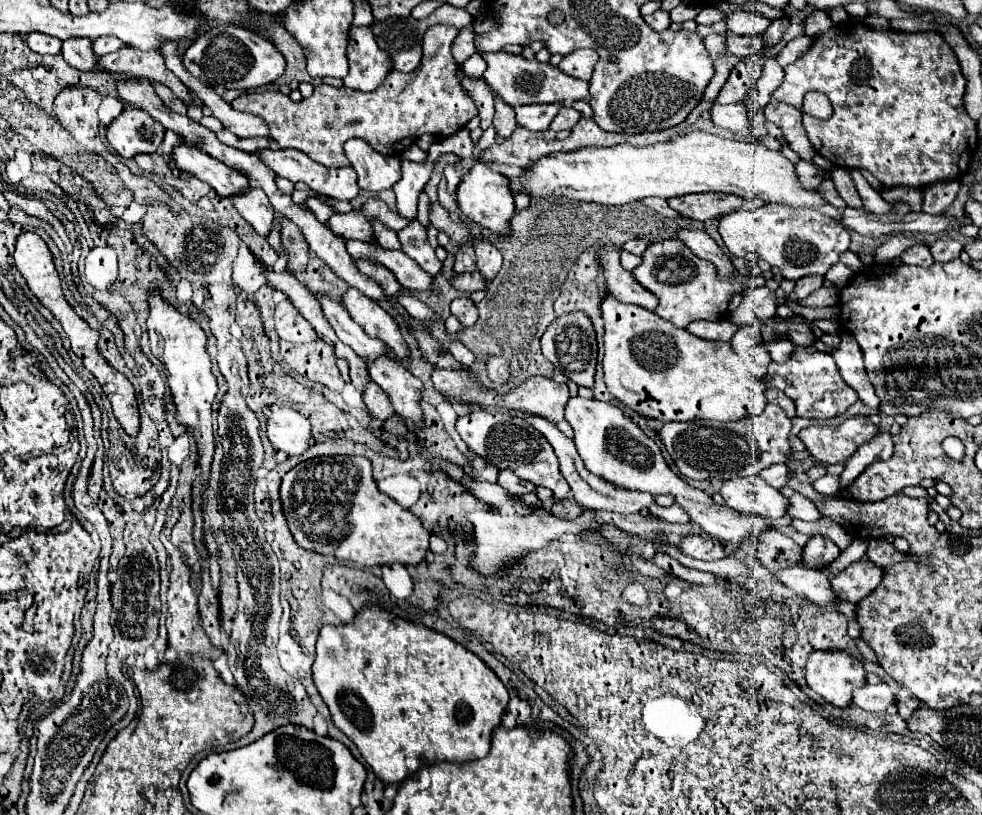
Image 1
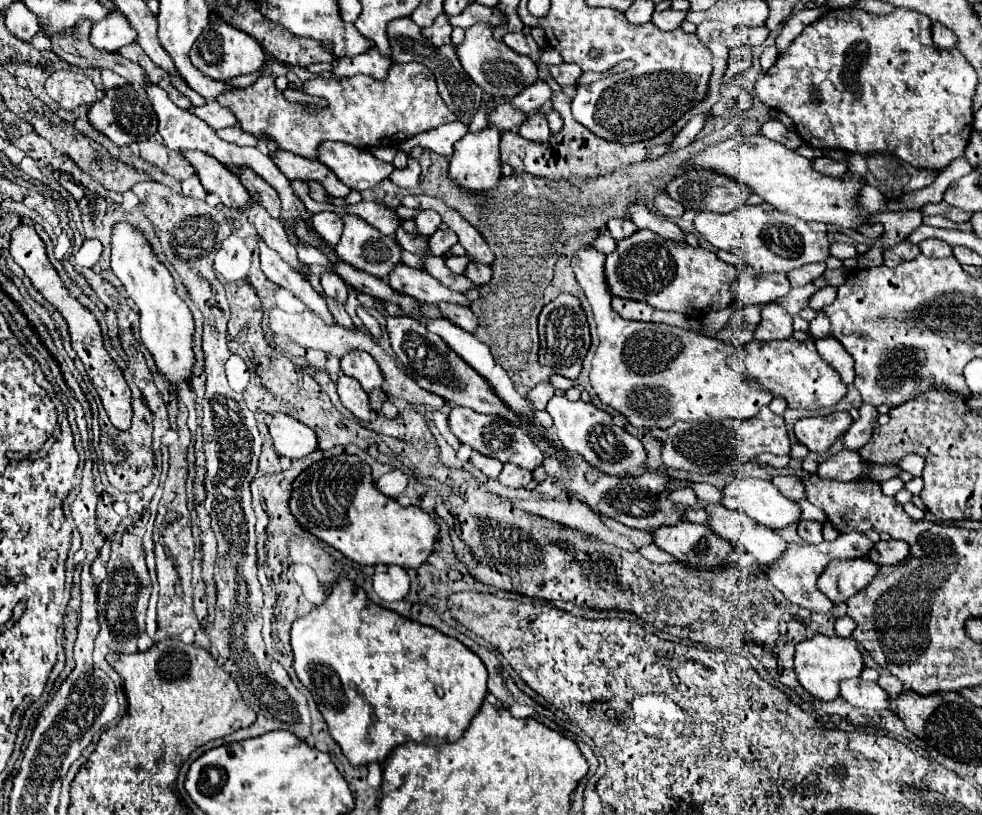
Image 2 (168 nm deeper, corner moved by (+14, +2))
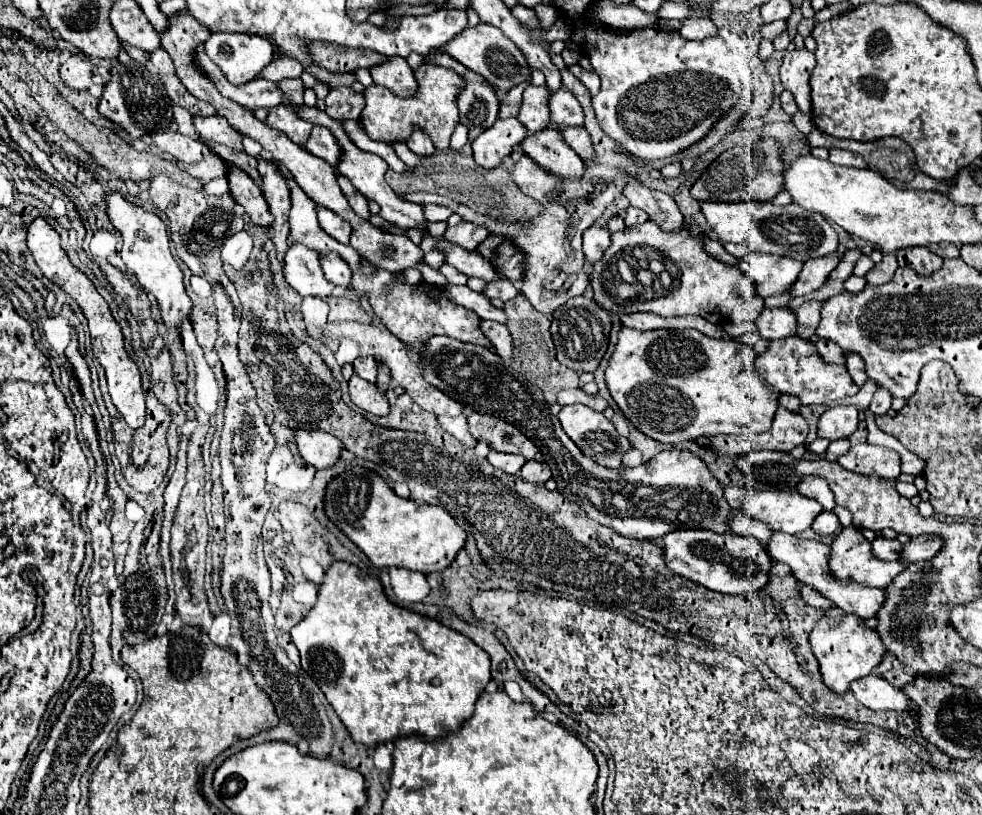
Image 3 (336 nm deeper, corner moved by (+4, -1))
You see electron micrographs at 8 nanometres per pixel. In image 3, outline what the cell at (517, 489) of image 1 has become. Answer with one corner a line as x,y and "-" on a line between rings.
530,459
530,461
524,463
520,475
522,475
524,481
530,481
530,483
546,483
552,477
550,467
546,463
538,463
534,459

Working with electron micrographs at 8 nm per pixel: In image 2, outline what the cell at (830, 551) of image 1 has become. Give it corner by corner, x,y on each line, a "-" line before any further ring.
798,522
798,536
808,544
822,542
822,522

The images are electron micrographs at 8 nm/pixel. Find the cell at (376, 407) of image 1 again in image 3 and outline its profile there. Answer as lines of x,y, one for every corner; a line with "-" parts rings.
352,375
352,379
348,381
348,391
350,391
350,399
354,405
358,405
360,409
374,413
374,415
388,415
390,413
390,403
384,391
380,391
374,383
360,379
358,375

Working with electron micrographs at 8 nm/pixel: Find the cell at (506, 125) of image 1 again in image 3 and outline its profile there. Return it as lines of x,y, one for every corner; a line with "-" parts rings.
528,85
524,95
522,95
522,107
518,119
526,125
528,131
542,131
552,125
550,119
550,109
548,109
548,99
550,91
546,91
546,85
534,87

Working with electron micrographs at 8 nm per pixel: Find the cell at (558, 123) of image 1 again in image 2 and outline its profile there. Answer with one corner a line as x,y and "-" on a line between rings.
534,112
528,116
528,120
520,126
520,136
528,138
528,140
548,140
550,138
550,128
548,128
548,120
544,112

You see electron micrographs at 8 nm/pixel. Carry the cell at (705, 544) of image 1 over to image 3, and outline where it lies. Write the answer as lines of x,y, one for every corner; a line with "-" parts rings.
678,529
664,537
664,563
676,575
682,575
694,583
700,583
706,589
742,595
760,591
770,579
772,559
766,547
748,535
718,535
706,529

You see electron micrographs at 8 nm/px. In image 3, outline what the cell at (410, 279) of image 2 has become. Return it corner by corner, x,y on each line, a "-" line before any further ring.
446,285
446,291
448,291
448,299
452,303
458,303
458,305
464,305
472,311
476,311
482,319
490,319
490,321
498,321
498,323
508,323
508,317
502,309
494,307
490,303
490,299
486,299
484,295
472,291
470,287
458,287
458,285

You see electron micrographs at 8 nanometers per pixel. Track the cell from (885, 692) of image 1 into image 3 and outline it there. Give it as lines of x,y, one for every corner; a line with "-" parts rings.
874,673
850,683
850,691
872,711
906,711
910,707
910,699
902,689
890,685
884,677

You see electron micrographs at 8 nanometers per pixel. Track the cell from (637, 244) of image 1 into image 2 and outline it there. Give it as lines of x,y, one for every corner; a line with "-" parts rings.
610,220
610,222
608,222
608,230
610,230
612,238
614,238
616,242
620,242
620,240
632,236
638,228
632,224
632,220

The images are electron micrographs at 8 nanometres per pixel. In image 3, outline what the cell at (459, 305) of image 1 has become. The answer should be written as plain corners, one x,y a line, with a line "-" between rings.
482,321
482,323
480,323
480,329
482,329
482,333
492,341
496,353
498,353
502,359
506,359
506,361
512,359
512,349
514,349
514,345
512,345
512,335
510,335
510,331
508,331
506,325
494,323
494,321

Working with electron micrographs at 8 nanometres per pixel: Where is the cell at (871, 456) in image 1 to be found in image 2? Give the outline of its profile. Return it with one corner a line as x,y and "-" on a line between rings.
862,404
862,408
858,410
860,418
848,428
848,432
842,438
842,446
846,450
860,450
864,444
868,444
868,440
872,438
874,428
878,426
878,412
876,406
872,404

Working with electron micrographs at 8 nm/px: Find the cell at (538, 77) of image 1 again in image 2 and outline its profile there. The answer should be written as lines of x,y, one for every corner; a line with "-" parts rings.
484,22
466,28
464,42
456,48
456,54
458,54
460,64
466,70
466,74
486,94
490,94
494,98
514,98
520,94
520,90
524,90
528,84
534,84
540,78
538,64
532,58
510,50
504,42
496,42
492,38
492,26
484,24

